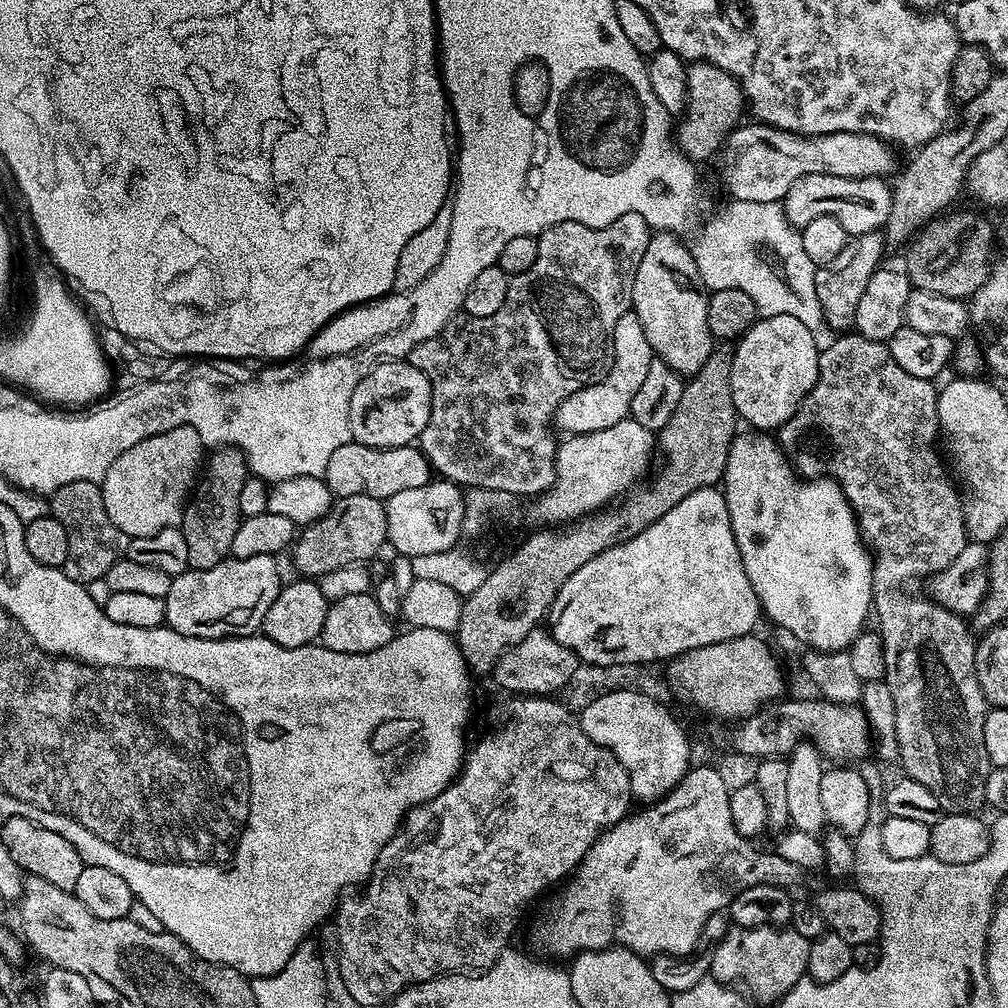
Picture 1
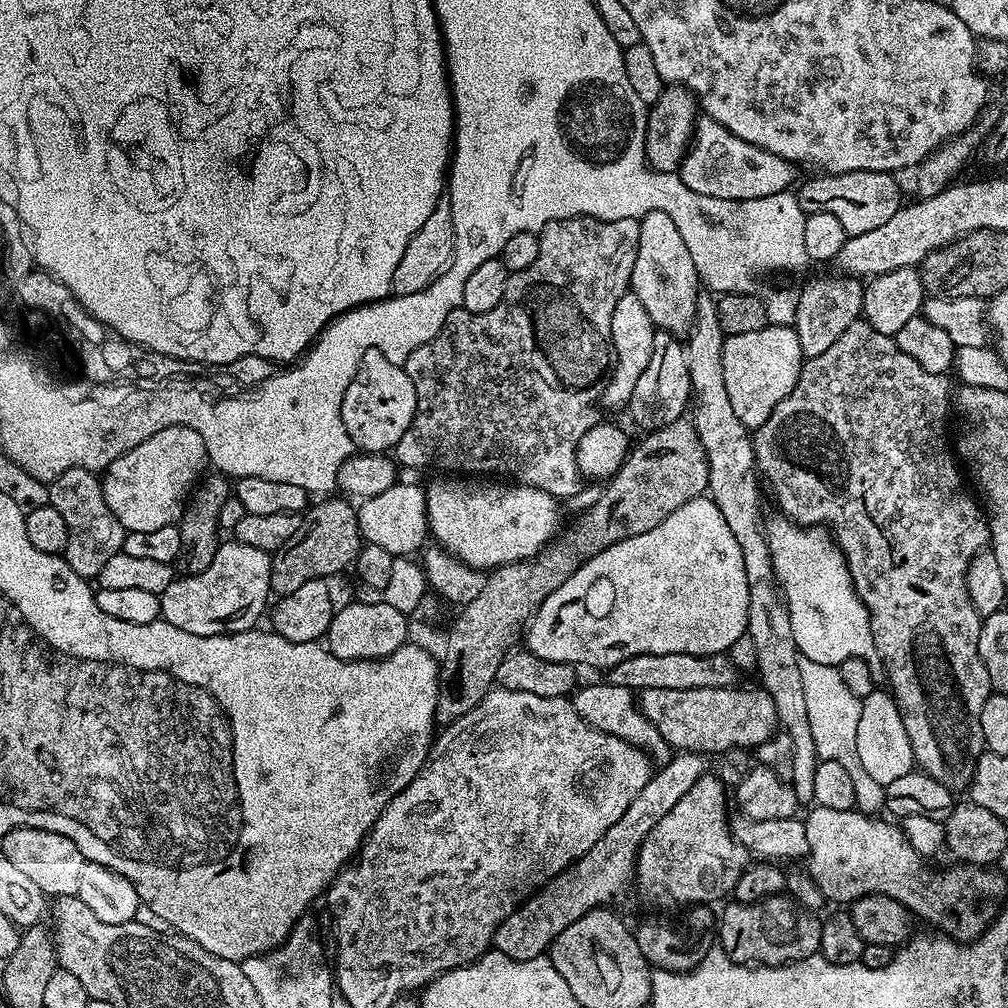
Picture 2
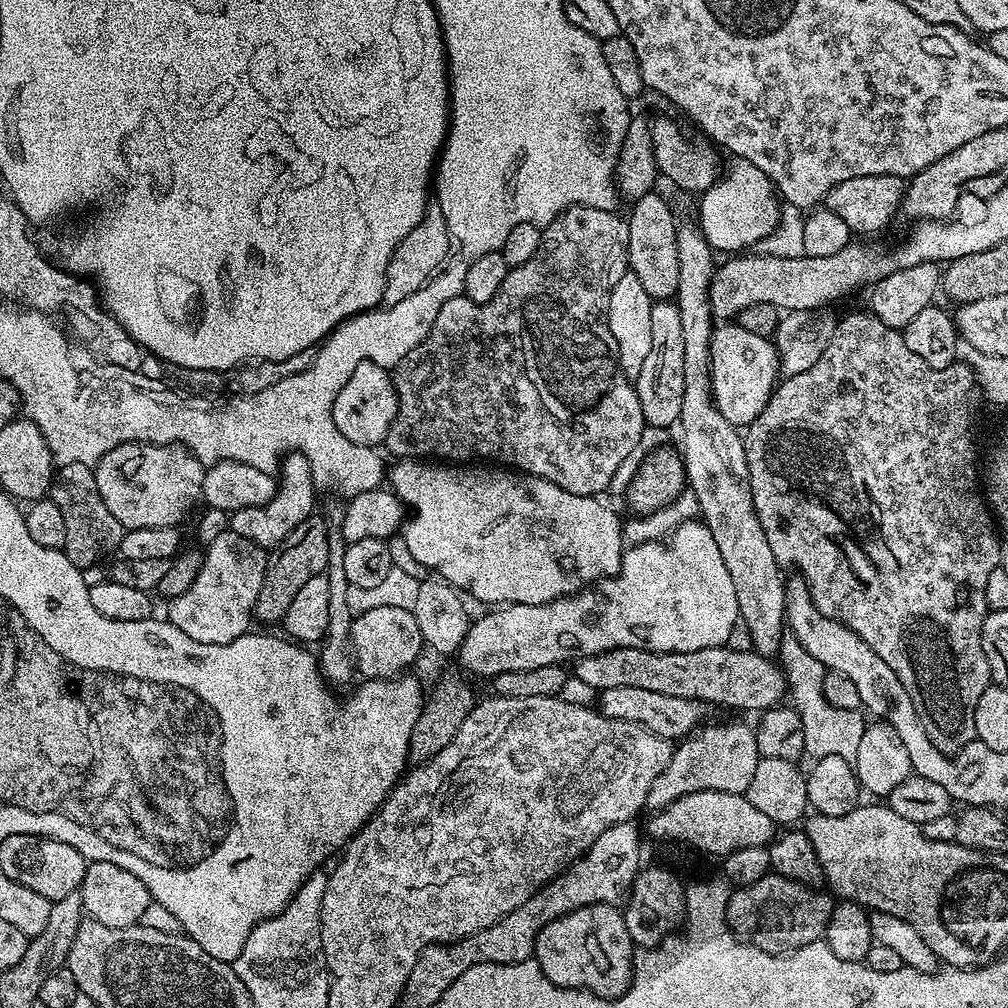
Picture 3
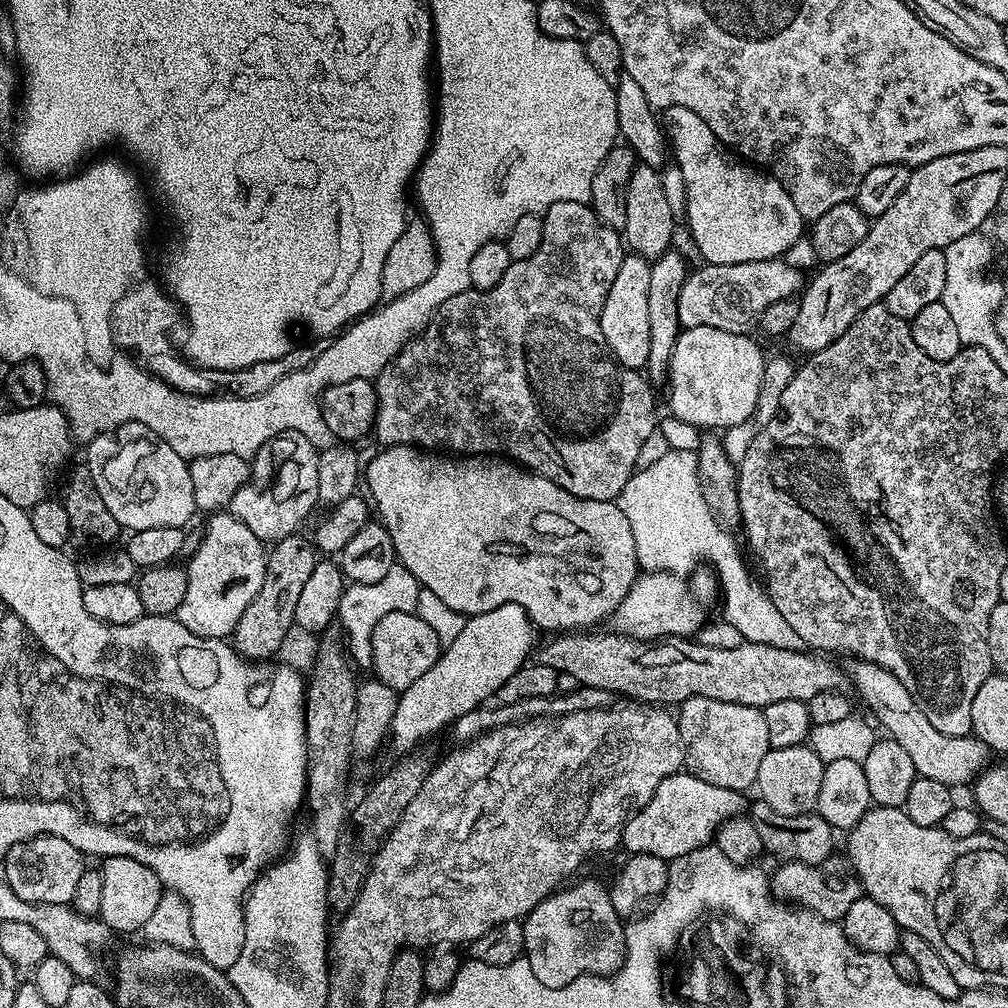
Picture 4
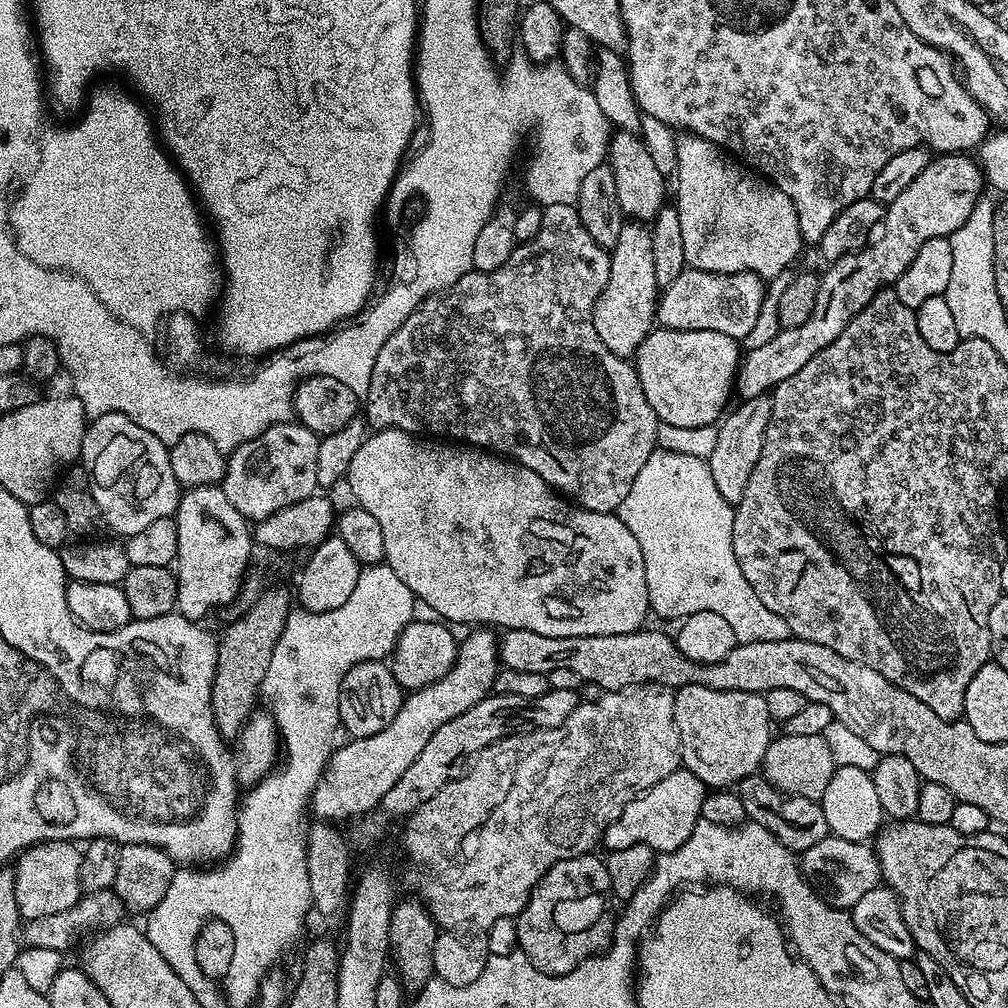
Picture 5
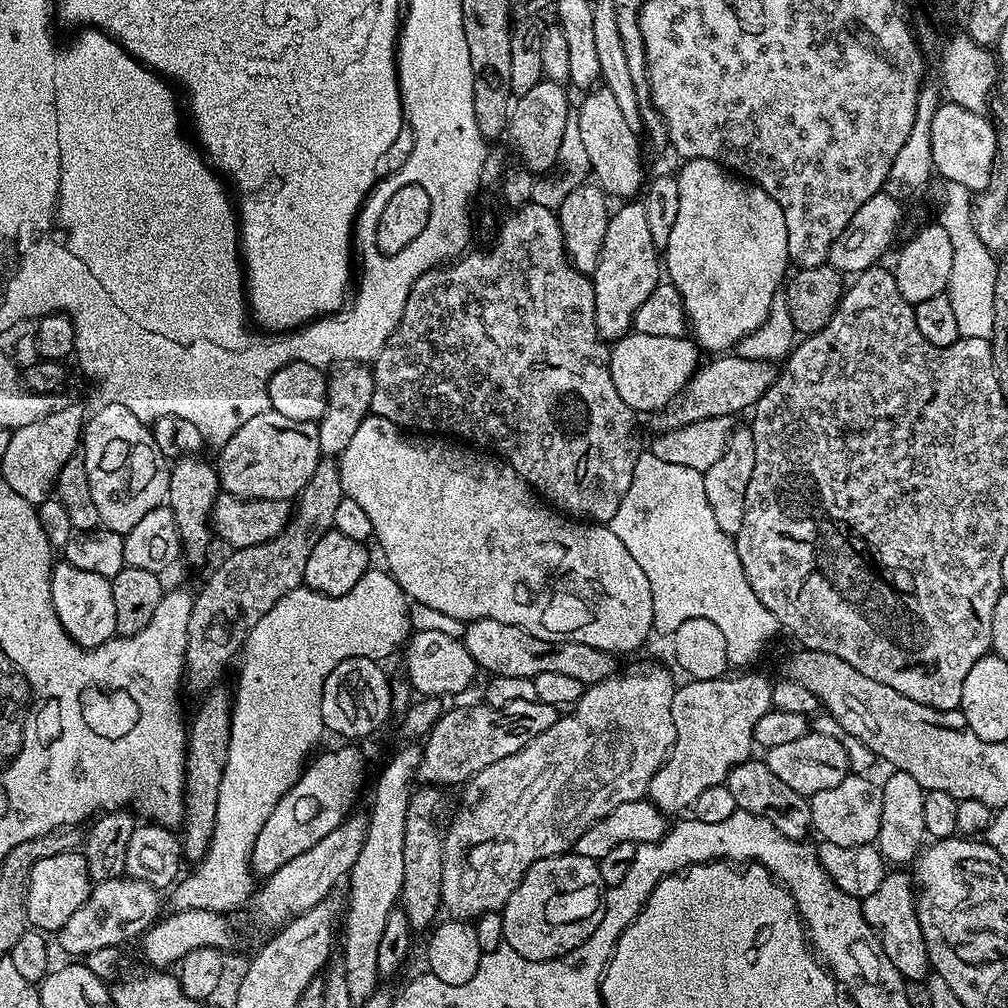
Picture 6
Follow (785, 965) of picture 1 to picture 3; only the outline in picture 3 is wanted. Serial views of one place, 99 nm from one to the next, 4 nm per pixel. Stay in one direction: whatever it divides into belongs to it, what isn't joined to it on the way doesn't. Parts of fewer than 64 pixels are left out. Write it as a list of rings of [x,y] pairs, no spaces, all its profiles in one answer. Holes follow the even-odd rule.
[[[779,874],[764,876],[745,888],[733,887],[726,906],[728,925],[739,940],[773,954],[790,954],[802,946],[817,943],[824,935],[834,900],[827,891],[820,890]]]

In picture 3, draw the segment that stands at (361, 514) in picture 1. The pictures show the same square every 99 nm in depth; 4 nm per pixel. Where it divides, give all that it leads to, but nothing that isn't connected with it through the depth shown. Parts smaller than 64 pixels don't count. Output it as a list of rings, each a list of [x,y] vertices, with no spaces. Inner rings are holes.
[[[323,515],[308,516],[282,542],[277,548],[267,553],[266,574],[262,578],[262,590],[258,590],[256,599],[257,621],[264,624],[279,625],[284,619],[286,610],[290,610],[290,602],[294,602],[294,594],[302,590],[302,582],[310,582],[310,578],[321,575],[327,566],[327,536]]]

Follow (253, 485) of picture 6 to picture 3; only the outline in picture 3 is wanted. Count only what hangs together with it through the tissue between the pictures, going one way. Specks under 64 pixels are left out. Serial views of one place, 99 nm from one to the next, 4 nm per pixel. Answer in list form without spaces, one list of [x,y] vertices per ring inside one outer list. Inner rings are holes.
[[[290,452],[283,457],[282,463],[278,469],[278,483],[274,498],[257,508],[243,508],[237,512],[231,513],[230,531],[254,542],[259,548],[271,550],[277,548],[306,517],[313,515],[316,504],[317,489],[312,482],[312,471],[310,462],[301,452]]]

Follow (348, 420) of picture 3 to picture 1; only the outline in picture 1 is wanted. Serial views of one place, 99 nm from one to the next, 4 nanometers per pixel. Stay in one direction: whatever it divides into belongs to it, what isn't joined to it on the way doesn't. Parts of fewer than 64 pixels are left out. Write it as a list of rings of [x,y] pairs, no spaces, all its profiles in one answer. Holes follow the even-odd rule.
[[[388,358],[377,362],[368,369],[348,399],[353,441],[371,448],[407,448],[419,441],[422,430],[426,430],[426,422],[430,422],[431,405],[430,382],[422,370],[404,358]]]

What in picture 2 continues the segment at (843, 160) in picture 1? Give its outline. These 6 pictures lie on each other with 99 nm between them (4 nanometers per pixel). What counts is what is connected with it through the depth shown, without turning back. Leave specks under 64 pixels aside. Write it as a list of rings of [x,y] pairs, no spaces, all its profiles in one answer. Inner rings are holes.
[[[705,115],[697,119],[691,145],[678,169],[682,182],[686,182],[694,194],[723,200],[753,200],[787,192],[793,187],[792,179],[796,172],[797,169],[788,160],[730,134],[730,130]]]

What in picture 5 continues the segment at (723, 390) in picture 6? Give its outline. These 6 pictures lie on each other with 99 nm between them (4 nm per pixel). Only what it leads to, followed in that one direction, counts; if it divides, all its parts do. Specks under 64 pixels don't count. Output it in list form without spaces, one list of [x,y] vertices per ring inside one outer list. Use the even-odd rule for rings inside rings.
[[[940,154],[932,158],[922,172],[906,186],[902,194],[886,205],[884,219],[882,223],[874,226],[874,230],[870,230],[868,243],[860,251],[846,254],[827,265],[828,269],[820,276],[818,298],[814,301],[814,312],[810,314],[810,318],[806,318],[806,322],[802,322],[802,326],[781,328],[777,336],[770,338],[770,342],[765,342],[757,348],[747,349],[743,353],[734,381],[735,395],[740,400],[762,396],[771,393],[772,389],[782,382],[786,382],[786,378],[790,378],[790,374],[798,374],[798,370],[802,370],[802,366],[806,366],[806,362],[810,362],[810,358],[814,358],[814,354],[818,354],[818,350],[830,346],[830,342],[834,342],[834,338],[838,338],[838,334],[842,334],[842,330],[846,330],[848,323],[879,292],[895,285],[902,270],[906,270],[906,266],[910,266],[910,262],[914,262],[914,254],[918,254],[918,250],[922,250],[922,242],[930,242],[930,238],[939,236],[949,237],[954,230],[958,230],[958,226],[962,226],[962,222],[966,222],[966,218],[970,218],[970,210],[974,210],[976,201],[980,199],[985,188],[984,170],[971,155]]]

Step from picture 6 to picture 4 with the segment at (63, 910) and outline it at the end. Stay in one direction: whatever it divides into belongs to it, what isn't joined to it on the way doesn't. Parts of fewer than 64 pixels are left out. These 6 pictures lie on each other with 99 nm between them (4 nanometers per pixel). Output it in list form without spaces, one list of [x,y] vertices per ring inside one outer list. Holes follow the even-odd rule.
[[[35,836],[10,846],[10,850],[2,857],[2,864],[2,879],[10,886],[10,890],[14,890],[14,894],[18,894],[18,898],[35,904],[71,905],[78,878],[82,878],[86,867],[86,857],[70,846],[66,838]]]

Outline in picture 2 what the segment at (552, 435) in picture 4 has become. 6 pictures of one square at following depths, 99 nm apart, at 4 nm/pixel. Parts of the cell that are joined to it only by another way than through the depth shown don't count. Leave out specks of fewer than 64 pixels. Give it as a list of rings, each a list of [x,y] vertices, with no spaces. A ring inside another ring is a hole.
[[[575,216],[565,220],[550,222],[541,228],[538,235],[538,258],[526,266],[526,270],[518,270],[509,275],[506,282],[506,294],[502,294],[502,302],[494,306],[494,310],[474,315],[463,306],[456,308],[448,315],[442,330],[430,338],[402,366],[404,373],[414,382],[416,395],[416,413],[402,438],[397,442],[394,456],[401,465],[408,468],[424,468],[429,464],[437,468],[440,474],[467,474],[472,478],[507,478],[509,481],[534,486],[538,490],[546,490],[546,494],[557,498],[565,498],[576,494],[582,487],[580,467],[576,461],[578,442],[588,430],[595,427],[598,417],[592,407],[604,395],[608,378],[614,367],[614,341],[610,334],[610,318],[614,318],[614,306],[618,306],[618,298],[629,291],[634,270],[634,258],[638,254],[639,219],[618,218],[617,220],[599,220],[593,216]]]

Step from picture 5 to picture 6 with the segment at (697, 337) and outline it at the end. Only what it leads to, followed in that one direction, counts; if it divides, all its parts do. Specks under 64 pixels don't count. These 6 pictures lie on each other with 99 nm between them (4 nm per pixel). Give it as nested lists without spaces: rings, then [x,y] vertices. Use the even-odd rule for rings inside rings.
[[[633,330],[611,345],[610,363],[614,386],[618,386],[618,394],[622,394],[622,400],[633,412],[655,413],[667,408],[684,391],[701,363],[700,355],[702,352],[695,339],[684,336],[654,338],[650,334]]]

